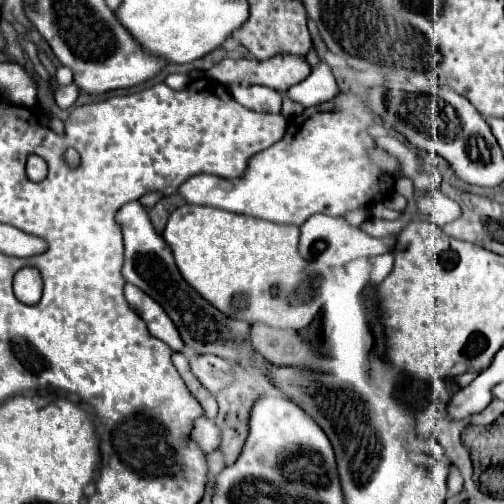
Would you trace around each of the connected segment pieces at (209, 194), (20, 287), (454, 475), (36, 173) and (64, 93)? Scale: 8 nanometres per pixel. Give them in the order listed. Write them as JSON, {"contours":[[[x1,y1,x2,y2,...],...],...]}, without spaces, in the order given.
{"contours":[[[340,91,332,101,342,101,342,103,336,103,336,105,330,103,330,107,308,107,306,113,300,117,302,123,296,123,296,125,292,123,288,127,284,139,280,139,276,145,256,153,250,159,242,177,224,179,224,177,208,175,208,173,190,177,182,187,178,188,178,191,169,196,170,203,172,203,172,197,178,195,182,199,182,203,178,207,182,207,186,203,210,205,210,207,218,207,218,209,232,211,232,213,260,217,260,219,266,219,272,223,302,225,314,213,342,217,348,211,356,211,370,203,390,199,394,195,396,177,388,175,386,171,380,171,372,163,372,159,368,159,368,151,372,151,372,147,378,147,376,141,368,135,368,129,376,121,376,115,372,115,372,111,368,111,368,105,354,93]],[[24,267,24,269,20,269,16,273,16,277,14,277,14,293,22,303,34,305,34,303,40,301,43,289,43,281,40,277,38,269,34,269,34,267]],[[452,467,452,471,450,471,450,479,448,479,448,489,450,489,450,493,452,493,452,495,456,495,456,493,462,493,462,491,464,491,462,475,460,475,460,471,458,471,456,467]],[[30,155,26,171,28,171,28,177,32,181,42,181,46,177,46,161,42,157,38,157,38,155]],[[72,82,67,86,57,86,54,99,58,106,63,107,64,103,75,103,79,94,78,87]]]}

